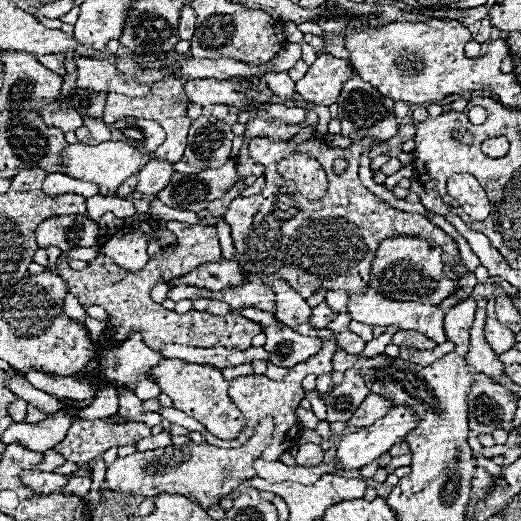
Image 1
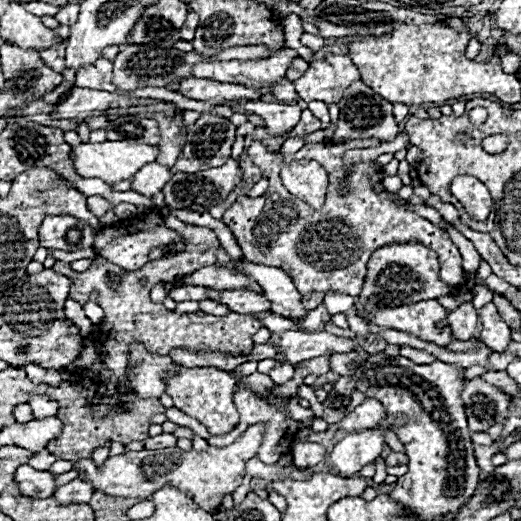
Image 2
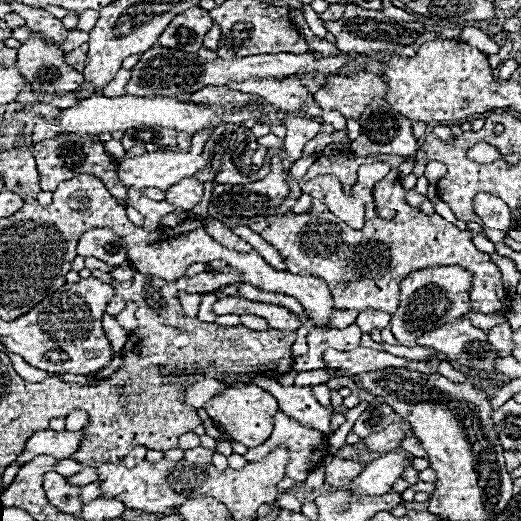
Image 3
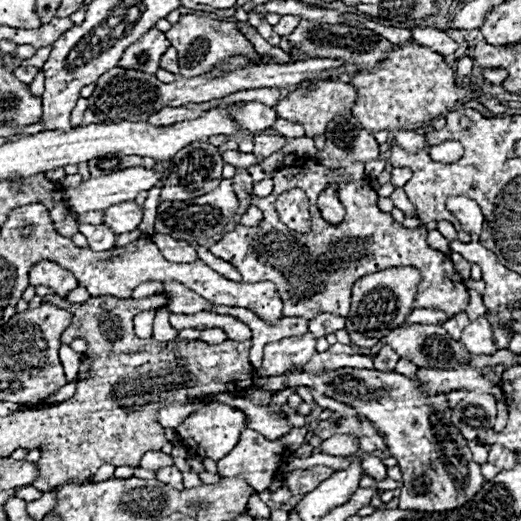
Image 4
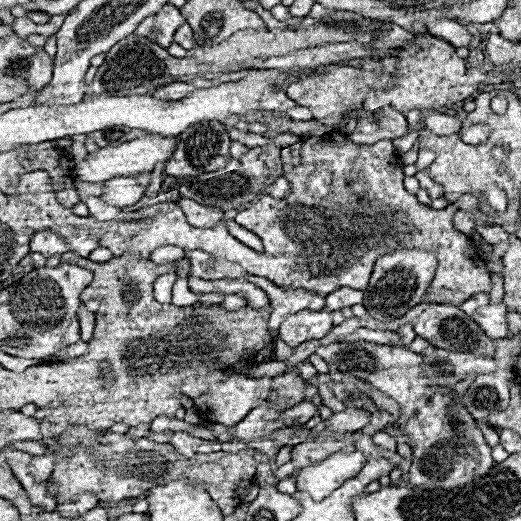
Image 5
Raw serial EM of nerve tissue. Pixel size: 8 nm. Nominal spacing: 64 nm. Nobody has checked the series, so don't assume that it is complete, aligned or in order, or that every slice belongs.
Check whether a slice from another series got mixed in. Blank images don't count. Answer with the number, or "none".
none

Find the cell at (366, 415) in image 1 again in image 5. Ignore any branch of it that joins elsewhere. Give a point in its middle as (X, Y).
(350, 420)

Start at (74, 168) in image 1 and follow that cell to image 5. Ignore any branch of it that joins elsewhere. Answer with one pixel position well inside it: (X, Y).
(141, 155)

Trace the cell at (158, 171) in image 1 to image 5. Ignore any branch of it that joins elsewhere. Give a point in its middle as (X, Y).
(120, 193)

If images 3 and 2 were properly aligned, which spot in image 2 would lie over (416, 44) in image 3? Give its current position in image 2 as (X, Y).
(395, 30)

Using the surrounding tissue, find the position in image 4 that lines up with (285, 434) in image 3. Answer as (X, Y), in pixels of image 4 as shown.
(249, 445)

